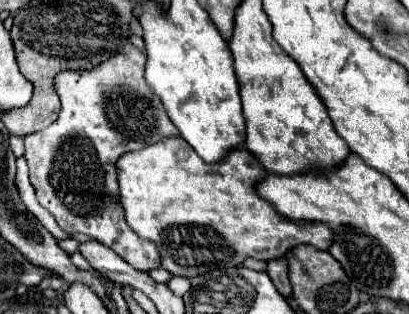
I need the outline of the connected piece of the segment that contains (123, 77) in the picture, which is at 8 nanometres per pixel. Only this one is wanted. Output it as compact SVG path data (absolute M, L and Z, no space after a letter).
M123 42L121 52L103 64L97 64L91 70L65 70L55 76L55 90L61 98L61 112L59 118L41 132L33 132L25 136L25 160L29 164L31 184L35 188L37 200L43 208L47 208L63 232L69 236L85 234L101 244L107 244L113 252L125 258L137 270L151 270L159 268L159 252L157 248L141 240L131 228L127 228L123 208L119 206L119 188L117 188L117 172L115 162L121 154L145 148L155 144L167 136L175 136L177 128L167 116L159 96L151 92L143 78L145 70L145 54L129 42Z

